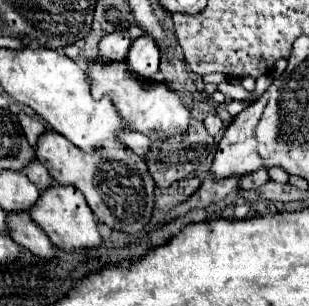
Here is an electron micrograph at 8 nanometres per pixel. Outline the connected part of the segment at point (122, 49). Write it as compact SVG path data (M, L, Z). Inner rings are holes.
M127 32L105 34L99 42L99 54L101 54L101 58L105 58L109 62L121 62L121 60L125 60L129 46L131 46L131 40L129 40Z

